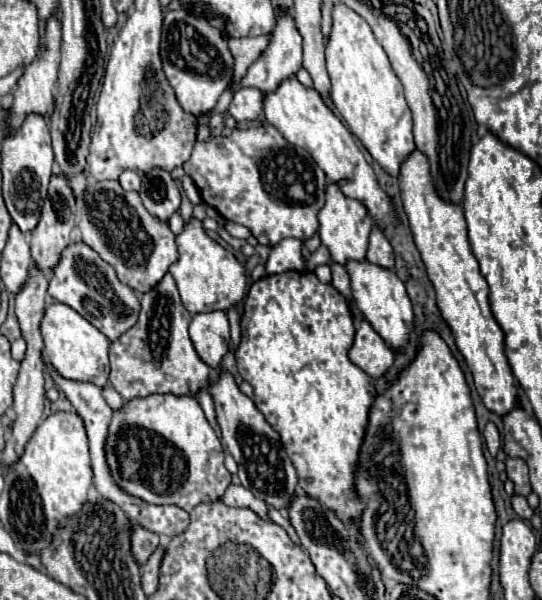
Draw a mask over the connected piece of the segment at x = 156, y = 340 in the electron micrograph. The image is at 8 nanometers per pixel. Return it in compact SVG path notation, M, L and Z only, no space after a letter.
M170 272L164 274L164 278L150 290L140 296L140 316L138 322L126 330L118 340L110 342L110 384L118 390L118 394L124 400L132 398L142 398L148 394L194 394L200 384L208 384L210 380L210 368L200 360L200 356L194 350L194 344L188 336L188 326L190 326L190 312L184 308L176 282Z

